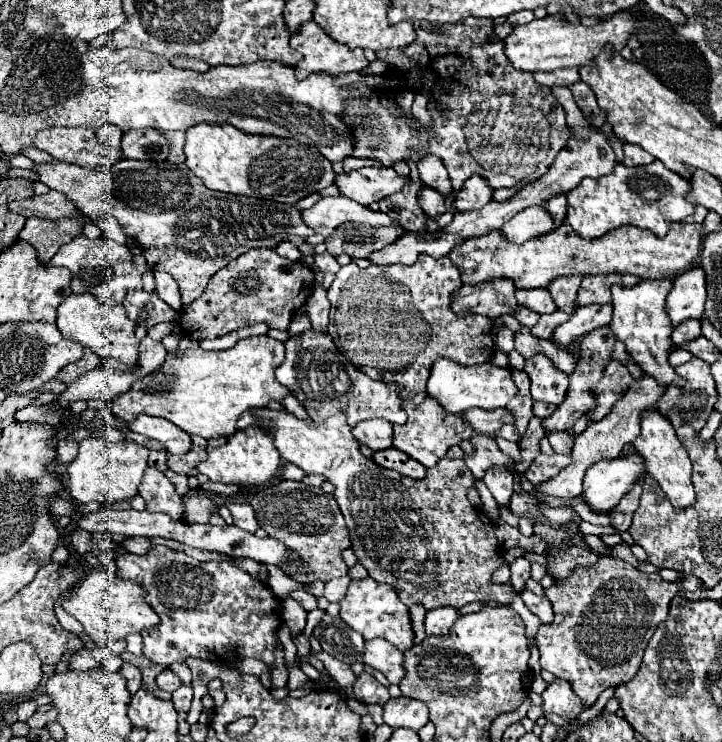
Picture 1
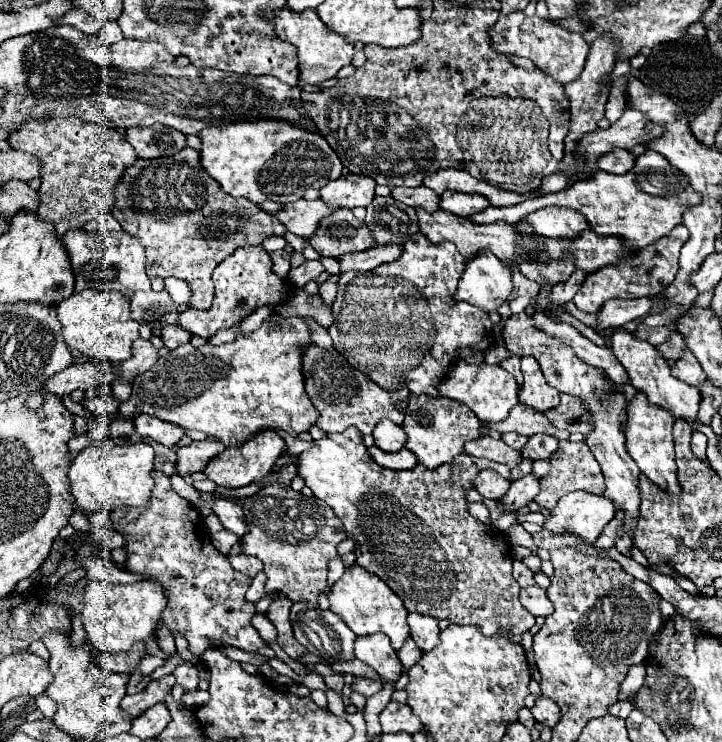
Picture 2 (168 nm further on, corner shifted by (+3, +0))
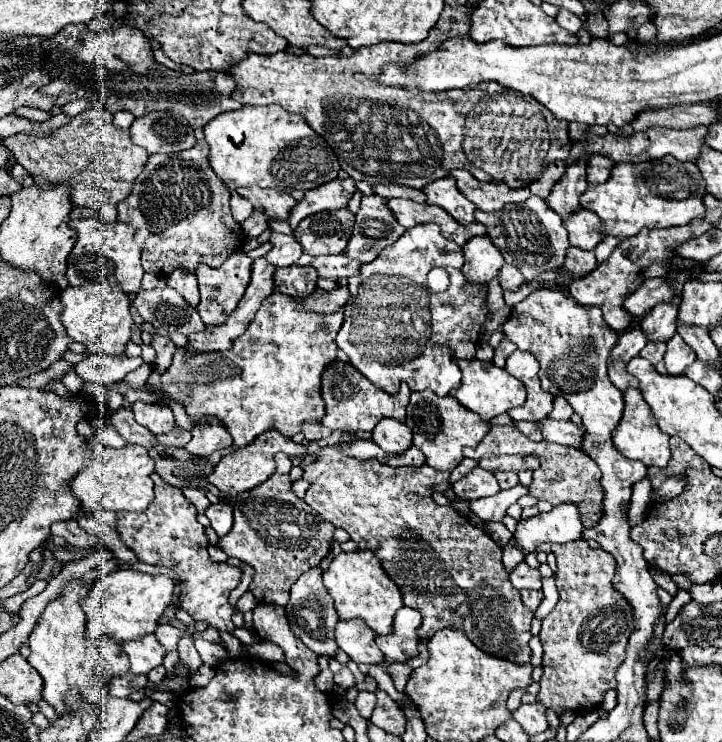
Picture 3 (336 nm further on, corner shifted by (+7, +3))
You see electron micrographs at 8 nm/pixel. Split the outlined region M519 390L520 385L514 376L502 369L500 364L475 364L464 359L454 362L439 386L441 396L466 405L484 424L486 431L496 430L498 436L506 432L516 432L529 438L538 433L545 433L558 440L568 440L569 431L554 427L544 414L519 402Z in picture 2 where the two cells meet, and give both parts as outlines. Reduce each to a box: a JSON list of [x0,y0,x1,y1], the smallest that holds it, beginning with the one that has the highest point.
[[439,359,520,426],[485,402,570,440]]

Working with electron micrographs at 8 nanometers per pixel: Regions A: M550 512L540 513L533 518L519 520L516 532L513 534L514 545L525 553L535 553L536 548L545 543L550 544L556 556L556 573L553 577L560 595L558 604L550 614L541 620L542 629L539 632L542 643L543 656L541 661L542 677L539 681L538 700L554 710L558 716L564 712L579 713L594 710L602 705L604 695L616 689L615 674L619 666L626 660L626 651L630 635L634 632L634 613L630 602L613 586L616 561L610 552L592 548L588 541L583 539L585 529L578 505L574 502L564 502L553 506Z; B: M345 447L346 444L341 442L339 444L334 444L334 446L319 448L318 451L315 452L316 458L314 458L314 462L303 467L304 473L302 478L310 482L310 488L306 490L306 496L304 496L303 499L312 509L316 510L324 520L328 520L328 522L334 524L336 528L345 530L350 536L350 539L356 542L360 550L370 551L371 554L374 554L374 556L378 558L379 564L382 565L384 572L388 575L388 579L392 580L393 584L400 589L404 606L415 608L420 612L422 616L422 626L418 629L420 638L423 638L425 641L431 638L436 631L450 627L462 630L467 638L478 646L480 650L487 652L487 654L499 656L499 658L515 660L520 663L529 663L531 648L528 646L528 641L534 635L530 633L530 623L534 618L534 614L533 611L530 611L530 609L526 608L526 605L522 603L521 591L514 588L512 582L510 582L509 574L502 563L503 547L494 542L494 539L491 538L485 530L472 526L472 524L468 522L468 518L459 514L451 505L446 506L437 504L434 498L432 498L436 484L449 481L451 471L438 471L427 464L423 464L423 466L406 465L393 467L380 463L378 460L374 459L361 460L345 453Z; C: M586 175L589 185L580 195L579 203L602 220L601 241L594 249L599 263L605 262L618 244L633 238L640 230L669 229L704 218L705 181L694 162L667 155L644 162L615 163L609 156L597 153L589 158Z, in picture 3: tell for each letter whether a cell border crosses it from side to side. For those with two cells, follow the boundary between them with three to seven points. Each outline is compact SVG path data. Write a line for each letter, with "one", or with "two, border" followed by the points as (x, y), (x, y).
A: two, border (582, 539), (565, 543), (549, 543)
B: one
C: two, border (615, 163), (609, 176), (603, 182), (589, 184)

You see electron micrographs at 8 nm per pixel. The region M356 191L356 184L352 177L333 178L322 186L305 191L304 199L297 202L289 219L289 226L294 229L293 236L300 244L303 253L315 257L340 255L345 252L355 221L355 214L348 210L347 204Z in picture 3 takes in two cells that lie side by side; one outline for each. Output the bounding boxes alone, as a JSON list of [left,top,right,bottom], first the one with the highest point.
[[289,177,356,230],[293,208,355,256]]

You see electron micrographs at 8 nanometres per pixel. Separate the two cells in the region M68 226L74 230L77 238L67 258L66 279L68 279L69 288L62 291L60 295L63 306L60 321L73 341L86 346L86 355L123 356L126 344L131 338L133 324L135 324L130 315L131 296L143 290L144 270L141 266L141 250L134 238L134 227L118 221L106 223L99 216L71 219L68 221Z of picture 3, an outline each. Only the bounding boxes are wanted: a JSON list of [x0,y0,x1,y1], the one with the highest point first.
[[66,216,144,296],[60,282,135,355]]

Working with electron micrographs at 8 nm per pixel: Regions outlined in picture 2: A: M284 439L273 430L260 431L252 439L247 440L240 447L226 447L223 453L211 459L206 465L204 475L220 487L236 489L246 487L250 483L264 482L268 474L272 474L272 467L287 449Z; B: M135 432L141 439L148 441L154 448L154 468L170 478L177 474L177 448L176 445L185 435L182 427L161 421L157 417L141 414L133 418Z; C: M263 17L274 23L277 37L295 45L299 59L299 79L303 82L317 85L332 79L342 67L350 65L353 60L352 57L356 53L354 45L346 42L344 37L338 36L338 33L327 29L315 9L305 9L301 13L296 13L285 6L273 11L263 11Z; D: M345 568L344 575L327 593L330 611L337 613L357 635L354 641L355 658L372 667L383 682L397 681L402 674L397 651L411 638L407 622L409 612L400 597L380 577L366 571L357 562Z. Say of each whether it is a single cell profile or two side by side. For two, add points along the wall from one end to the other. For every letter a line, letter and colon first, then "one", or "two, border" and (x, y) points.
A: one
B: two, border (148, 441), (152, 439), (176, 450)
C: one
D: two, border (357, 636), (379, 631), (383, 632), (396, 652)

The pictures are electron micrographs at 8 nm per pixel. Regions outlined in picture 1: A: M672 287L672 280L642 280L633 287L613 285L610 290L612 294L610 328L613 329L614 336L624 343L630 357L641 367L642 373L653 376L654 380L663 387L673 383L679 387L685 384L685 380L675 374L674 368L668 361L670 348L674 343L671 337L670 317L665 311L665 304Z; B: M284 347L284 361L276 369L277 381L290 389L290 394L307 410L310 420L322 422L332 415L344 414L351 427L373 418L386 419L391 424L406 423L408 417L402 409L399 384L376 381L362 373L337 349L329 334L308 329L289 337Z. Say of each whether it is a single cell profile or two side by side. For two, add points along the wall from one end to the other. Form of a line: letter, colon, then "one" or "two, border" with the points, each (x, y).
A: one
B: one

